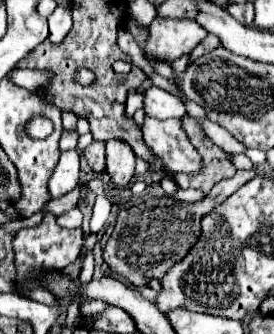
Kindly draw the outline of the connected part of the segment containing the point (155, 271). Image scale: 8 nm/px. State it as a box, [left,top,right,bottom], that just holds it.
[104,170,258,288]

